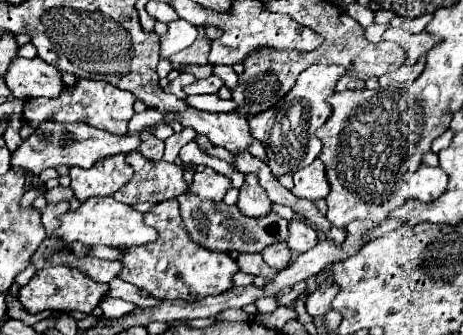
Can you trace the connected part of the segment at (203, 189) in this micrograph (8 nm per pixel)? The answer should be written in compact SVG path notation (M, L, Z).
M196 171L194 173L194 181L188 189L188 193L200 197L202 201L214 201L220 203L224 193L230 189L230 181L228 177L216 173L216 171Z

